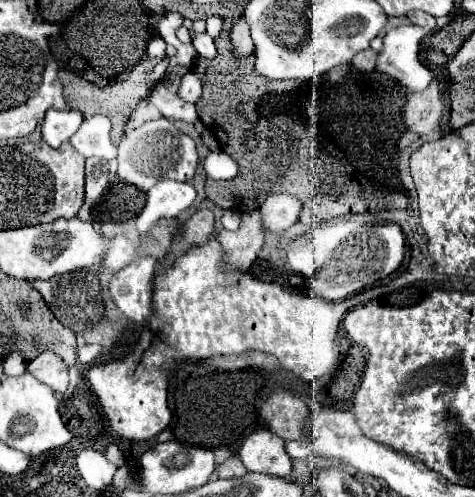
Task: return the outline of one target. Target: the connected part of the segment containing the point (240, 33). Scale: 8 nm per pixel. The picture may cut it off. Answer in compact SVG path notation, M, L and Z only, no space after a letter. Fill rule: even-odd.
M238 19L230 31L230 41L234 47L234 53L238 59L246 59L252 53L252 39L250 39L250 31L244 19Z

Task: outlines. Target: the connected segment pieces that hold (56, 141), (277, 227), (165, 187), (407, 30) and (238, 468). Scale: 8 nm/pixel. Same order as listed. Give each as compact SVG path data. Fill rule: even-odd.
M48 109L42 123L42 139L56 149L80 129L82 121L84 117L78 109Z
M268 195L260 205L260 221L264 231L268 233L284 233L288 231L300 215L302 203L292 195Z
M172 179L158 181L146 193L146 205L136 217L136 229L140 239L148 235L148 231L164 219L176 219L184 209L192 205L196 199L196 189L192 183L180 183Z
M400 25L384 35L384 49L378 55L376 69L398 79L404 87L422 91L432 79L432 71L418 59L420 41L426 31L418 25Z
M234 455L228 461L224 461L222 465L218 465L218 477L220 479L238 479L242 475L246 475L246 467L242 465L238 455Z

